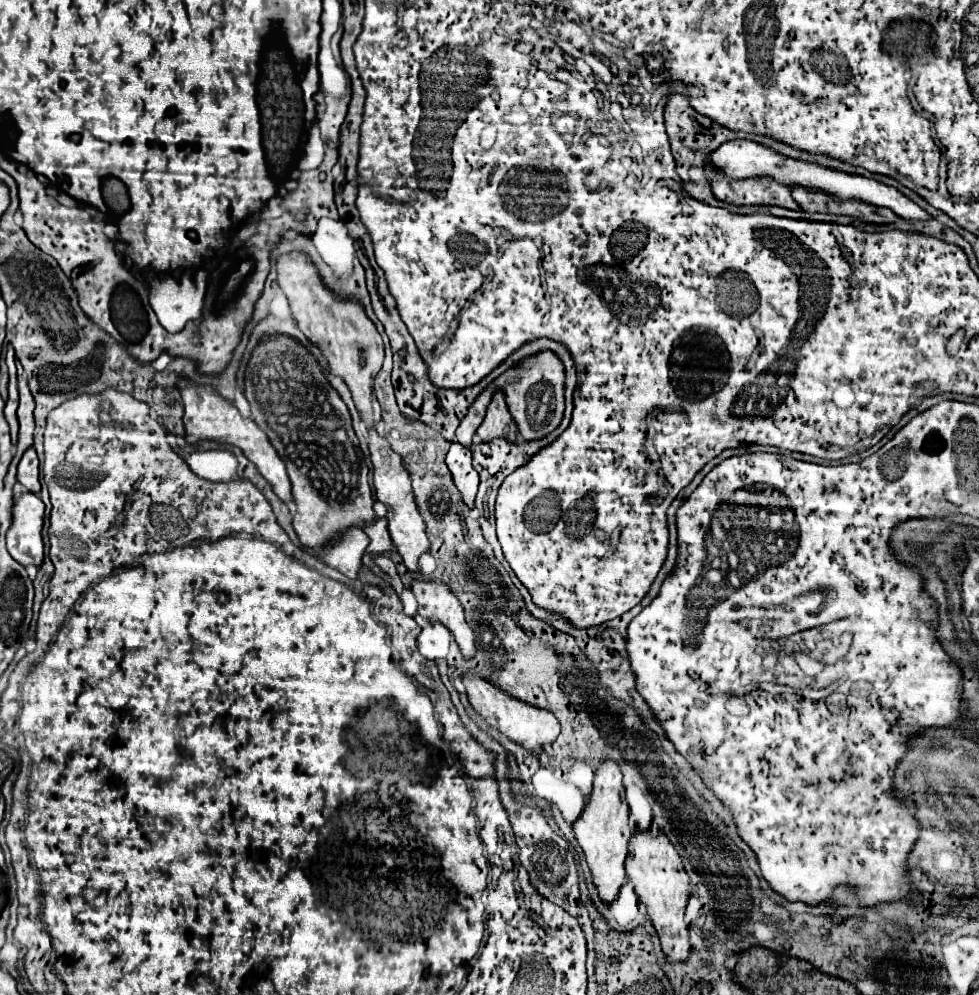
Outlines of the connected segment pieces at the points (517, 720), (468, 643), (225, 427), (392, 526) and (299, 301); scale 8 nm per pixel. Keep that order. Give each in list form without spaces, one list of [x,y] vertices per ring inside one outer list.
[[[468,674],[464,678],[464,686],[466,686],[468,700],[470,700],[472,708],[488,722],[488,726],[500,730],[504,736],[508,736],[512,742],[520,744],[530,754],[540,756],[544,752],[544,748],[554,744],[554,740],[558,738],[560,724],[558,724],[556,718],[552,718],[552,712],[536,708],[536,706],[530,706],[526,702],[520,702],[520,700],[514,700],[512,696],[508,696],[502,690],[498,690],[490,682],[486,682],[486,680],[478,678],[478,676],[472,676],[472,674]]]
[[[412,582],[412,592],[418,600],[418,614],[430,622],[444,624],[464,658],[472,658],[476,654],[474,632],[464,620],[464,610],[458,598],[444,586],[442,582]]]
[[[180,380],[178,382],[178,390],[182,394],[182,402],[184,402],[184,438],[188,444],[196,444],[198,440],[214,440],[214,442],[222,442],[222,444],[232,444],[238,446],[244,456],[256,464],[258,472],[270,482],[272,490],[276,496],[282,498],[282,502],[290,502],[292,500],[292,492],[290,492],[290,480],[286,474],[286,466],[282,462],[282,458],[276,454],[276,450],[272,448],[268,436],[256,426],[254,420],[250,418],[242,418],[240,412],[236,410],[236,406],[228,400],[224,400],[222,396],[218,396],[210,386],[198,386],[194,382],[188,380]]]
[[[370,430],[370,460],[374,466],[374,492],[376,492],[376,500],[380,500],[386,508],[388,508],[388,530],[392,536],[392,542],[396,546],[396,550],[400,552],[404,566],[410,572],[418,572],[418,558],[430,550],[430,542],[426,536],[426,524],[418,512],[416,500],[414,500],[414,492],[412,492],[412,484],[410,484],[410,476],[408,470],[402,466],[400,456],[390,448],[388,440],[382,438],[376,430]]]
[[[290,254],[278,260],[278,284],[284,290],[292,316],[304,336],[316,344],[328,360],[328,372],[340,376],[350,388],[354,404],[368,428],[380,422],[378,402],[374,398],[372,382],[384,362],[384,344],[376,326],[368,320],[362,306],[354,300],[336,300],[336,296],[322,284],[314,264],[304,254]]]

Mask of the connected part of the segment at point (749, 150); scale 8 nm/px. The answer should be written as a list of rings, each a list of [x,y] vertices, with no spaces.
[[[732,140],[722,144],[720,148],[716,148],[710,154],[710,164],[724,172],[728,178],[732,180],[746,180],[746,178],[760,178],[760,176],[770,176],[776,182],[782,182],[784,186],[804,186],[808,190],[824,190],[824,194],[832,194],[834,198],[856,198],[860,202],[868,202],[872,206],[880,206],[880,208],[890,208],[894,214],[898,214],[900,218],[906,220],[930,220],[930,216],[916,206],[910,198],[906,198],[904,194],[900,194],[896,188],[880,184],[872,178],[864,178],[864,176],[850,176],[844,172],[836,172],[830,168],[822,168],[810,162],[802,162],[802,160],[790,160],[782,154],[776,154],[756,142],[750,140]]]

